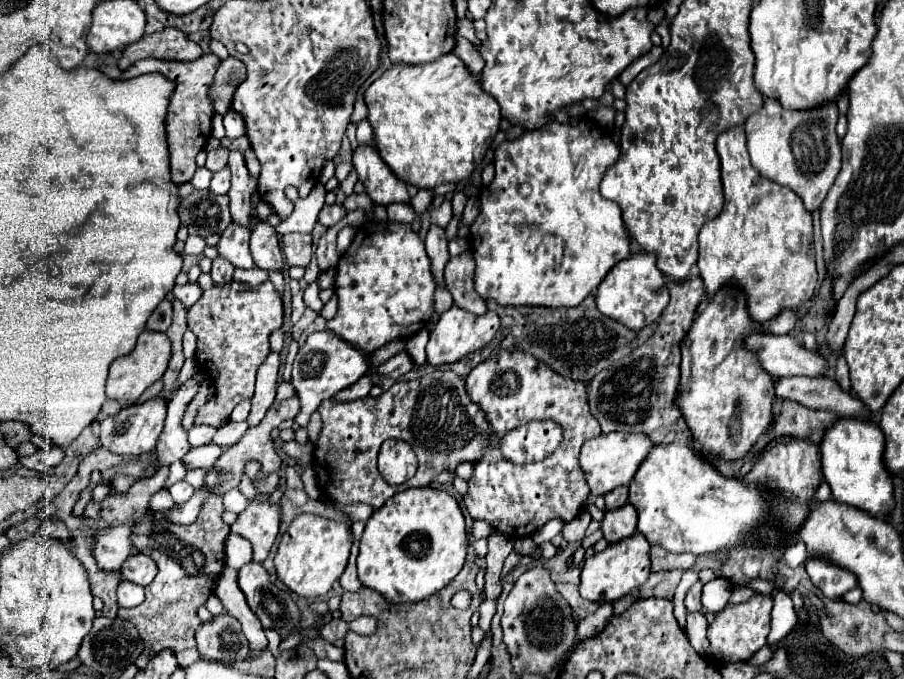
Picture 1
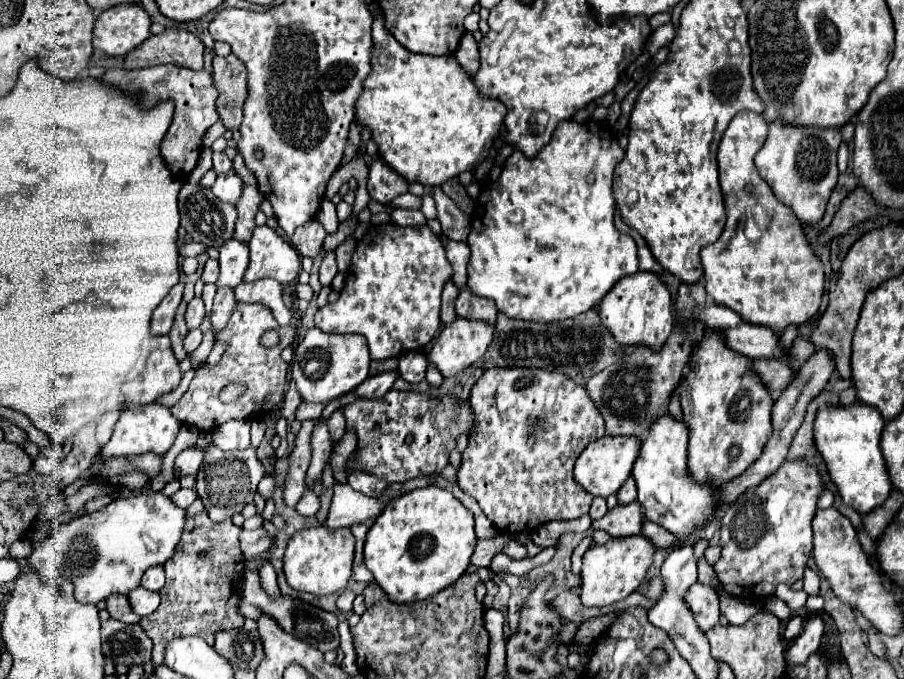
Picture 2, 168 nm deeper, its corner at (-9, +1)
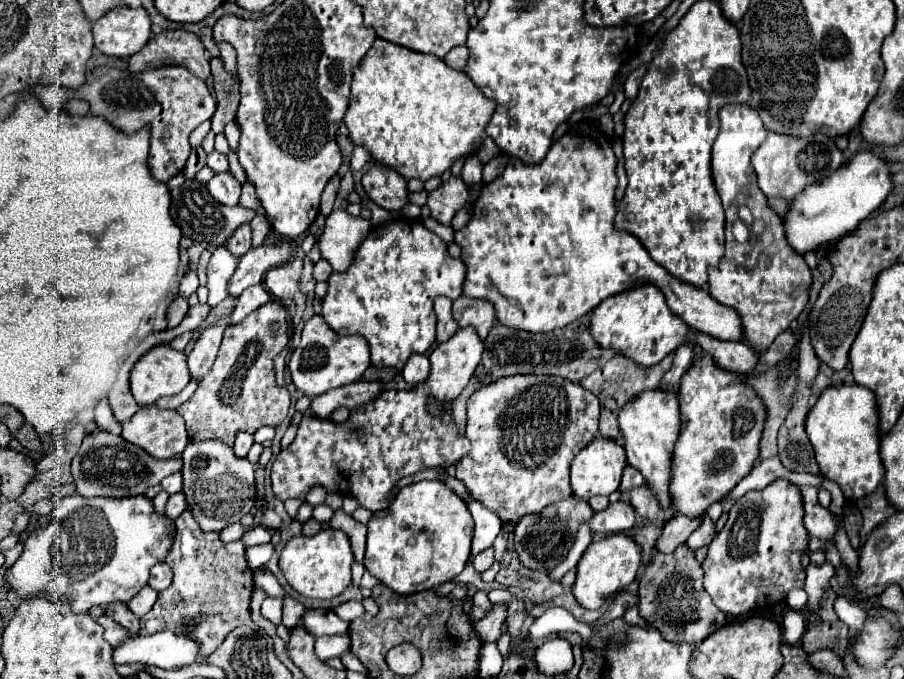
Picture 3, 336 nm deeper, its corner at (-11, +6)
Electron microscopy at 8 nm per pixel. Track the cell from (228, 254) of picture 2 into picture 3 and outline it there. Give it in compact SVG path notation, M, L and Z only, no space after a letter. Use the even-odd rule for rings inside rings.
M224 245L216 247L212 253L212 259L208 263L208 305L216 307L228 297L228 281L234 275L234 269L238 267L238 257L230 255Z

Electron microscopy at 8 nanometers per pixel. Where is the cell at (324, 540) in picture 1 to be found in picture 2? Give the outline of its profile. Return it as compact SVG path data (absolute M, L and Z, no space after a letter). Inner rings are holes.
M316 526L296 532L284 552L284 574L286 582L300 592L310 592L314 596L326 596L342 592L352 576L352 554L354 538L348 528L332 530L328 526Z

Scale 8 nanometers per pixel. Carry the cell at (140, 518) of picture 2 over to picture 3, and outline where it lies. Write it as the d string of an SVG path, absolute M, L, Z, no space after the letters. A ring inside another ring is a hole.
M144 495L136 497L64 497L58 501L56 511L52 513L52 521L46 527L34 529L24 541L24 551L18 561L6 571L6 579L10 587L20 597L30 597L36 593L46 593L50 597L74 599L72 609L76 613L88 611L94 605L108 605L114 601L128 603L150 577L150 569L156 563L162 563L166 553L170 553L170 543L174 543L174 519L158 515L154 511L152 499Z

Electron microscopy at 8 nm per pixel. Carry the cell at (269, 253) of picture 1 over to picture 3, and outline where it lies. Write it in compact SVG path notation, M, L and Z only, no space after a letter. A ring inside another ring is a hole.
M280 241L272 245L260 245L252 247L246 255L240 257L240 263L236 267L236 273L230 279L230 295L238 297L246 287L262 283L266 271L272 267L288 263L296 253L296 245L292 241Z

